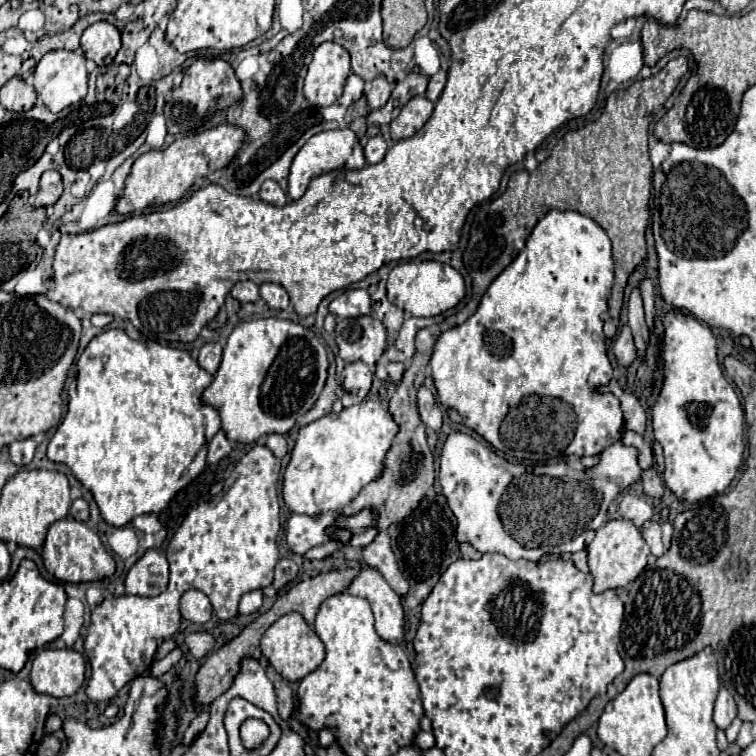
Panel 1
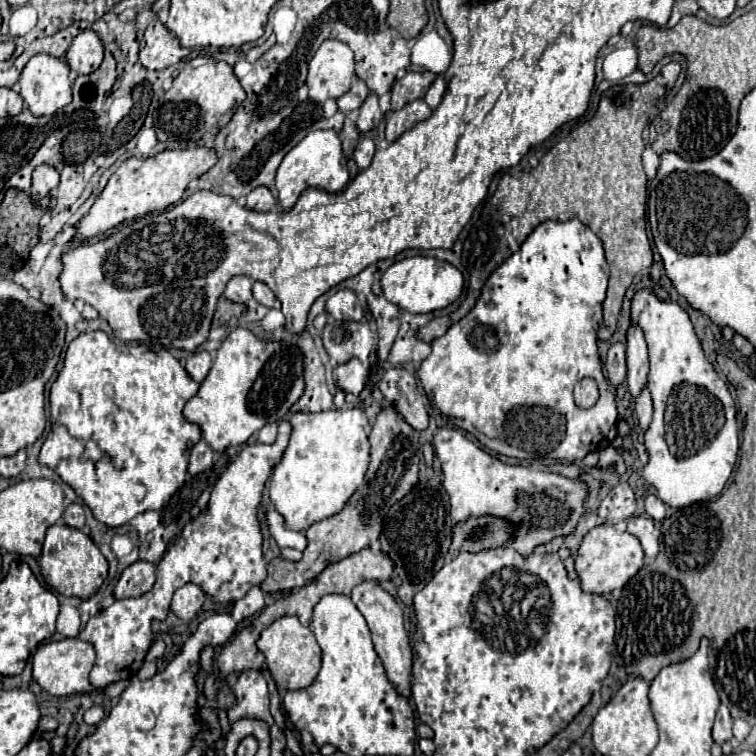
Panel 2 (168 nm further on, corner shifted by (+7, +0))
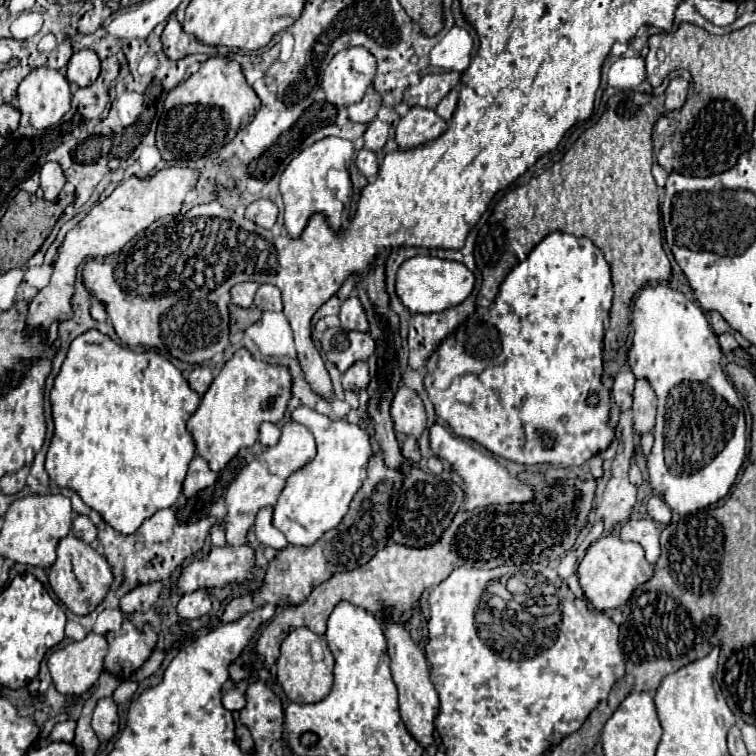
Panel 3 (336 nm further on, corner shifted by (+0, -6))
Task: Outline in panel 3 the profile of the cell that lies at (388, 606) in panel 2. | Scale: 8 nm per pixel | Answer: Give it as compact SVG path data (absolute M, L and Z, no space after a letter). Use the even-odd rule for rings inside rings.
M386 621L384 623L386 639L388 639L388 655L392 659L392 677L396 681L398 693L400 693L400 715L408 729L408 733L426 749L434 743L434 719L440 711L438 693L430 681L428 663L424 653L418 649L418 645L412 641L410 633L404 629L404 625L396 625Z

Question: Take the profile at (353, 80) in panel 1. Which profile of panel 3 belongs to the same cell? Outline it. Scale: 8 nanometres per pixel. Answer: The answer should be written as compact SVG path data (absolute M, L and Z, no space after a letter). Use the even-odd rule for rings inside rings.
M370 87L360 103L354 103L348 107L348 113L354 123L370 123L376 117L380 107L382 107L382 97Z

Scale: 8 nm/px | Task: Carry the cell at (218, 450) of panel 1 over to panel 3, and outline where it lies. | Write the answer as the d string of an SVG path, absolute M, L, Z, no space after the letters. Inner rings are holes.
M194 457L192 463L190 463L190 469L188 469L188 475L184 479L184 485L182 485L182 493L184 497L192 497L196 495L198 491L210 487L212 483L216 481L216 473L208 469L208 463L202 459L202 457Z

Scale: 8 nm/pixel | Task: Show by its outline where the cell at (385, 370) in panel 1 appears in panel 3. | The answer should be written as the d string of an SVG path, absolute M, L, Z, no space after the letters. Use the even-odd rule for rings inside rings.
M404 385L396 391L390 413L394 419L394 429L398 433L404 433L404 435L418 439L422 435L422 431L426 429L424 405L422 405L420 397Z

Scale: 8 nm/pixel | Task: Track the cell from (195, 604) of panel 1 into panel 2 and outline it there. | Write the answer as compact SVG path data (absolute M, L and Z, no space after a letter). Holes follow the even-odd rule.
M187 583L175 591L173 601L171 601L171 611L179 619L189 621L197 615L197 611L203 607L203 603L205 603L205 593L201 591L201 587Z

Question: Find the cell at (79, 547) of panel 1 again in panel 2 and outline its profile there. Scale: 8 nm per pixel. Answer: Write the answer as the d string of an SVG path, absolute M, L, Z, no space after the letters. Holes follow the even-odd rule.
M55 523L47 529L39 565L45 583L67 597L91 597L107 577L107 559L101 555L99 547L91 541L87 533L65 523Z

